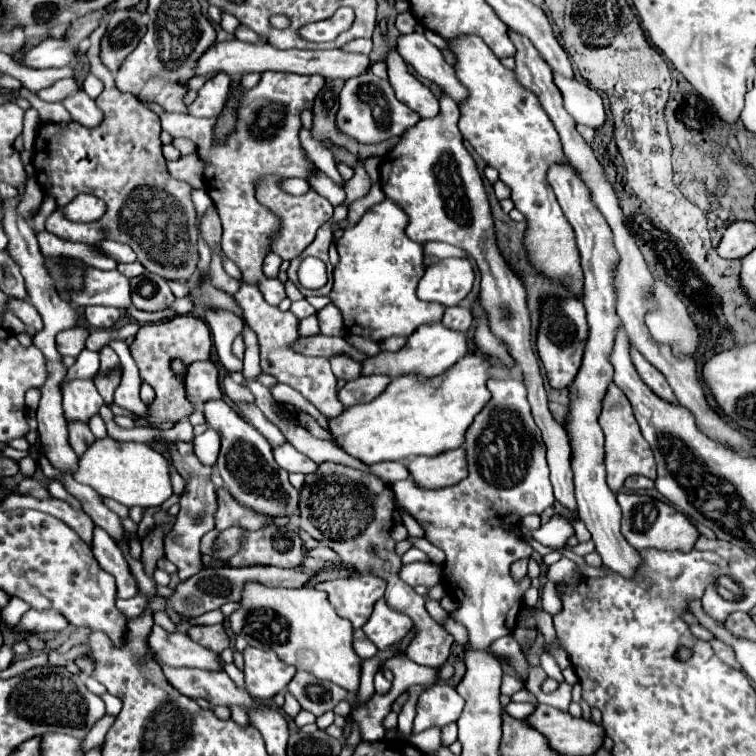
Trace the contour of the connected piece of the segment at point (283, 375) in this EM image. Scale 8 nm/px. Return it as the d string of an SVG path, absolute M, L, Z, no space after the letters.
M243 284L239 292L233 296L237 306L243 312L243 318L247 326L257 334L259 346L261 346L261 370L275 376L279 382L289 384L291 388L299 390L309 402L313 402L325 416L335 418L339 416L345 406L337 398L337 380L331 372L329 359L323 357L307 357L293 350L293 344L301 338L299 336L299 320L293 312L281 312L275 306L267 306L263 300L263 294L257 286Z

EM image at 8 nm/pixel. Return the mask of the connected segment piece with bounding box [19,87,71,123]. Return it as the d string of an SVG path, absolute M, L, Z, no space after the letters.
M23 87L19 89L19 92L21 97L27 98L31 106L38 111L42 122L59 123L71 120L69 112L67 112L61 102L50 103L42 101L35 94Z

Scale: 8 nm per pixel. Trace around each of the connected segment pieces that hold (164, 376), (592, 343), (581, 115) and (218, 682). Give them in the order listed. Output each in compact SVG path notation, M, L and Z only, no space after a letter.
M175 316L167 322L159 322L159 324L145 324L137 338L133 340L133 344L129 346L131 356L139 368L141 378L151 384L155 392L155 400L151 404L147 404L147 414L133 414L133 418L143 418L147 420L149 426L155 424L163 424L163 422L179 422L183 418L187 418L193 412L192 404L189 404L185 391L184 378L175 376L171 369L173 360L181 360L185 369L189 364L197 362L197 360L209 360L211 358L211 332L207 328L207 322L203 318L197 316Z
M555 164L551 172L547 172L549 184L569 220L569 224L575 230L577 246L581 252L581 264L585 272L585 294L583 304L587 310L587 322L589 322L589 340L585 346L585 356L581 370L571 386L571 412L569 412L569 438L571 438L571 466L575 474L575 496L579 504L579 520L585 522L587 530L593 536L595 550L599 552L603 566L609 570L621 574L623 578L635 578L637 570L643 564L643 558L635 548L631 548L621 532L619 532L619 520L621 520L621 508L615 500L615 494L607 488L605 482L605 468L603 468L603 432L599 428L599 408L603 402L603 392L607 390L607 384L611 382L613 368L607 360L607 354L611 354L613 340L615 340L615 328L619 328L621 320L615 312L615 292L611 284L611 276L615 274L615 248L611 248L611 230L607 228L607 222L599 212L595 212L591 204L591 196L587 196L587 188L583 188L583 182L579 180L579 174L569 164Z
M557 72L553 74L553 80L563 94L567 112L575 118L577 124L587 124L591 128L599 128L605 122L605 110L603 110L601 96L593 88L589 88L587 84L579 82L575 78L557 74Z
M163 664L163 674L167 680L185 696L205 698L211 706L231 706L241 704L243 708L251 708L257 702L241 688L233 684L225 670L199 670L199 668L173 668Z

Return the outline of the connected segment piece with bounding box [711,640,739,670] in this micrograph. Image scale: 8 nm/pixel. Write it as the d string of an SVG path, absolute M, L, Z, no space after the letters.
M711 640L711 646L713 646L713 650L715 650L715 654L721 662L725 662L727 666L739 670L739 662L735 660L735 656L733 656L731 648L727 648L727 644L719 644L719 640Z

